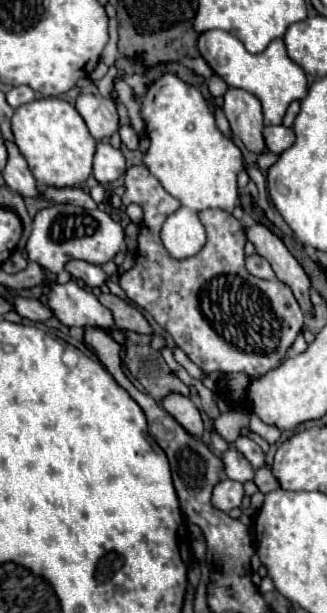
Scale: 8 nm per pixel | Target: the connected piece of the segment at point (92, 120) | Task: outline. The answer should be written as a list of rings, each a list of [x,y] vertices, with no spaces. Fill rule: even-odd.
[[[79,95],[77,111],[85,119],[91,135],[101,141],[103,137],[111,137],[119,129],[119,115],[113,101],[97,95]]]

